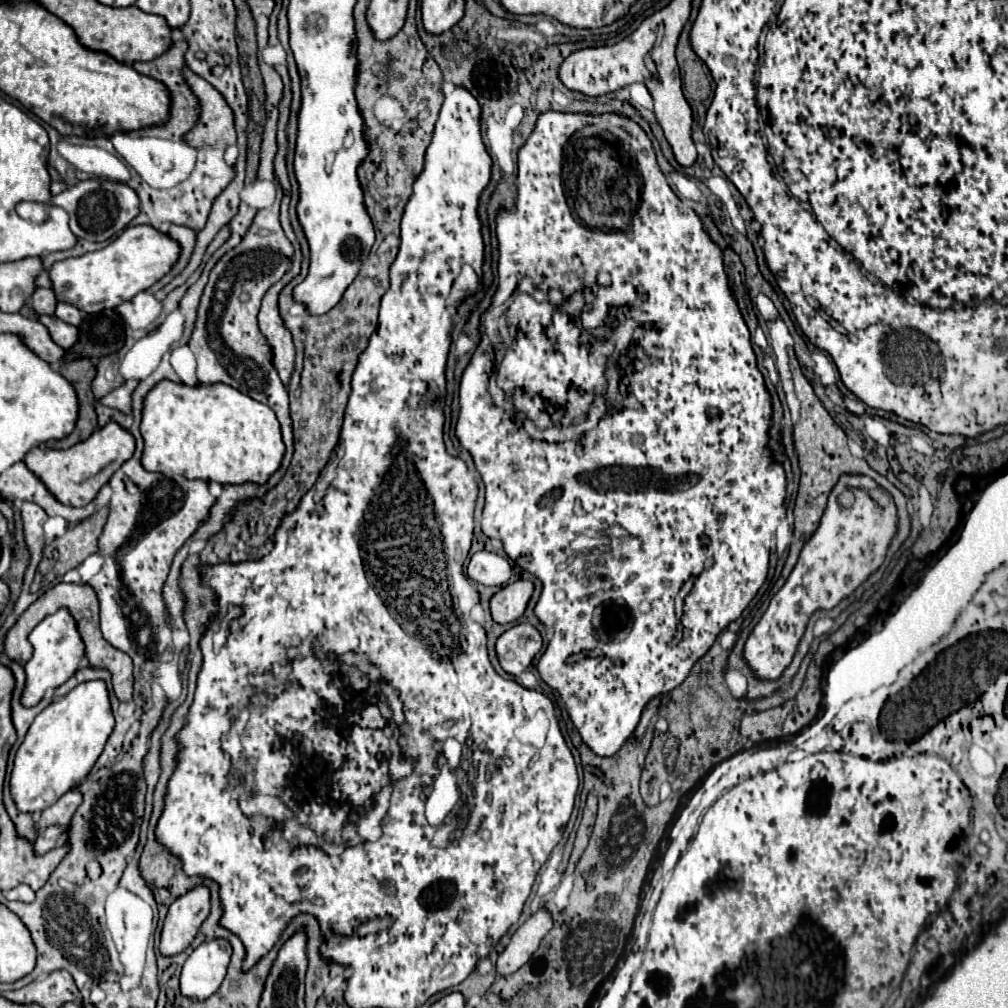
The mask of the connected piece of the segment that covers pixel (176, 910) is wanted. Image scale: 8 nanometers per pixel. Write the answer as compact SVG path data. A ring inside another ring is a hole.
M198 885L178 897L164 919L162 927L162 939L160 939L160 951L162 955L176 955L184 951L196 933L200 931L200 925L210 915L210 887Z

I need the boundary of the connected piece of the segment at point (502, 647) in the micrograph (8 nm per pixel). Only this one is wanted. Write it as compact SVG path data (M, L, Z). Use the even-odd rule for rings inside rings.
M518 623L502 633L496 641L498 661L506 673L518 677L542 649L542 637L536 627L528 623Z

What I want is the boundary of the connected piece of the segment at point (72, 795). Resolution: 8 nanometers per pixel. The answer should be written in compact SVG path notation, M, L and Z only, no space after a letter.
M72 789L68 793L64 793L54 805L50 805L48 809L44 809L38 819L36 819L36 829L44 831L50 825L60 825L60 827L68 827L72 815L76 813L76 809L82 803L82 793L78 789Z

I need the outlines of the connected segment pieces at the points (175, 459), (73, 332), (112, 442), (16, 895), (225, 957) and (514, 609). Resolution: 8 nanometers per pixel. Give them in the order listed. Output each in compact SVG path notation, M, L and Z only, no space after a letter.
M168 379L160 381L146 395L140 431L144 437L142 465L146 471L182 475L186 479L200 479L206 483L216 481L220 485L244 485L244 483L264 485L272 477L272 473L280 469L286 453L280 435L280 423L274 411L268 405L254 401L248 395L224 383L188 387L182 383L172 383Z
M40 315L40 323L48 327L48 331L50 331L54 343L60 345L62 349L70 349L70 347L78 341L78 337L80 337L78 327L72 327L70 323L64 323L64 321L56 319L56 317Z
M112 421L106 427L96 429L86 441L80 441L70 449L58 451L36 447L24 457L24 463L60 503L70 507L84 507L110 481L114 471L132 457L132 451L134 451L132 433Z
M18 885L10 891L6 891L4 895L8 901L22 901L22 903L32 903L32 899L34 899L34 891L28 885Z
M224 939L204 941L186 959L180 975L180 991L190 999L208 999L226 977L232 947Z
M520 579L516 583L510 583L502 587L492 599L490 599L490 611L496 623L506 625L506 623L516 623L530 601L534 593L534 583Z

